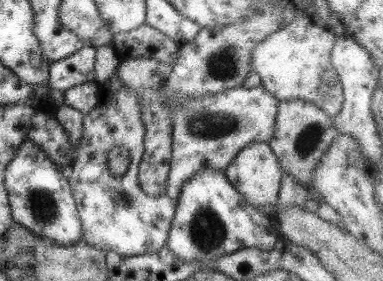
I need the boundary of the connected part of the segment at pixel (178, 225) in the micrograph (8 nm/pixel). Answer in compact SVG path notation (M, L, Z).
M204 169L195 173L183 184L179 203L172 222L166 246L181 262L208 264L212 260L233 254L236 250L258 248L265 252L273 250L276 236L271 232L271 220L251 206L227 180L223 170Z

